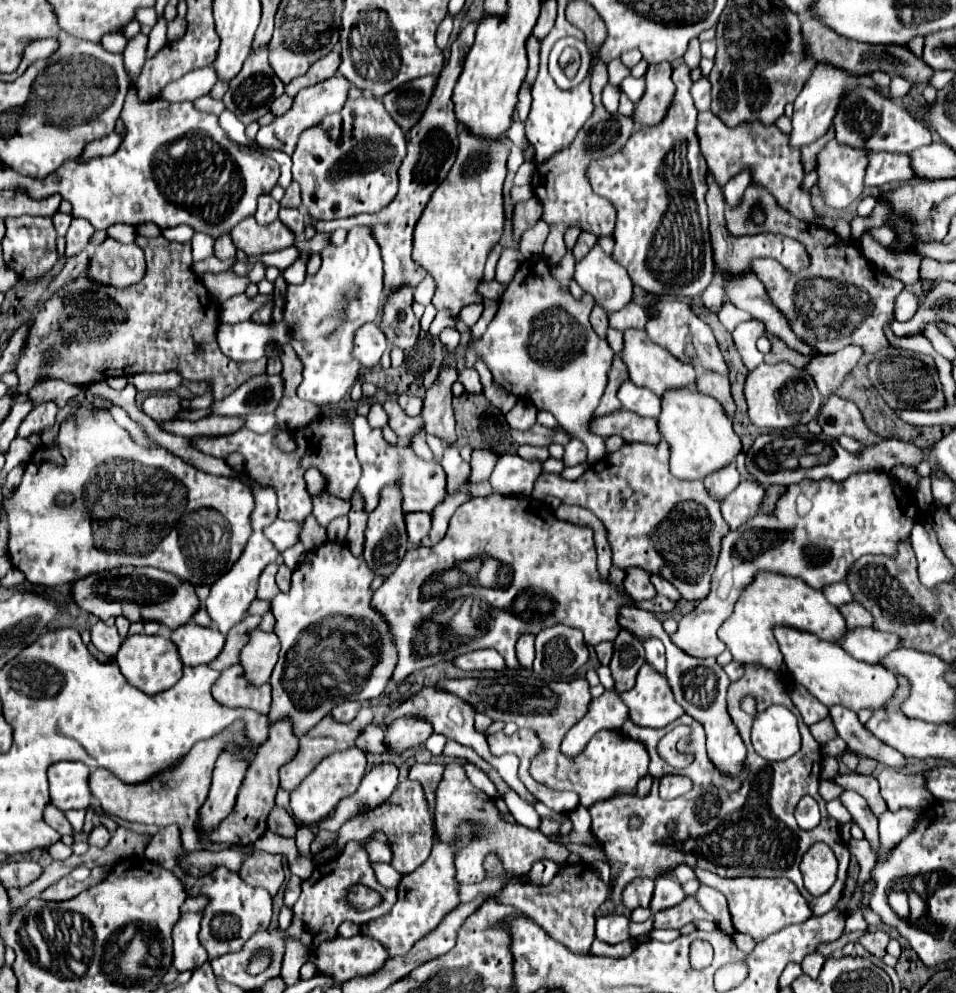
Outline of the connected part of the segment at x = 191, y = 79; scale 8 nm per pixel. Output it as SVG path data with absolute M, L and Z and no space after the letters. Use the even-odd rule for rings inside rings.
M202 67L202 69L190 71L184 77L168 83L160 91L160 99L166 99L166 101L196 101L198 97L208 95L216 81L218 81L216 71L212 71L212 67Z

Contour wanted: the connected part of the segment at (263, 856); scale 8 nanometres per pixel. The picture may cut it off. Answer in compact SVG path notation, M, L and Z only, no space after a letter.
M252 851L254 855L244 861L244 867L238 871L240 877L252 885L262 887L270 891L272 897L276 897L280 885L284 883L284 871L282 871L282 855L272 855L266 851Z

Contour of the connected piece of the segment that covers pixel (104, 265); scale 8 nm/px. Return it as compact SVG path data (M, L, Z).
M104 241L90 257L88 275L96 283L116 287L130 287L144 277L144 253L136 243L124 245L118 241Z

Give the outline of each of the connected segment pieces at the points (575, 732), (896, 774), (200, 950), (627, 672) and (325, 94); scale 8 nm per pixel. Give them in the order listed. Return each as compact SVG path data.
M604 691L600 697L592 699L588 713L566 733L562 741L562 753L566 757L576 757L586 749L588 741L602 729L622 731L622 725L628 719L628 707L622 697L614 691Z
M886 767L878 773L876 779L880 783L882 797L890 811L896 811L900 807L922 811L934 803L932 793L928 791L928 787L924 787L924 775L920 773L910 775Z
M188 913L188 915L180 917L180 921L174 925L174 931L172 931L172 939L174 939L172 967L180 973L194 971L196 967L202 967L208 961L206 951L198 941L200 915L202 913Z
M622 629L620 635L614 639L614 657L610 661L612 679L616 683L618 693L632 689L636 673L642 667L642 663L646 663L642 643L626 629Z
M332 75L326 81L320 81L320 83L312 85L312 87L308 87L308 89L302 89L294 97L294 103L292 103L292 107L290 107L288 113L284 113L282 117L276 117L266 127L260 127L260 131L256 135L258 145L260 147L276 147L276 149L284 151L286 155L292 155L294 149L296 149L296 143L298 143L298 139L302 135L302 131L306 131L308 127L314 127L316 123L320 123L326 115L336 113L336 111L342 109L342 105L346 103L348 87L350 87L350 83L342 75Z

